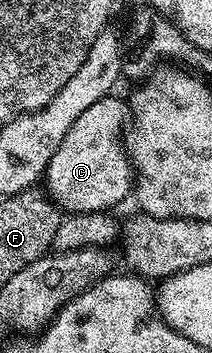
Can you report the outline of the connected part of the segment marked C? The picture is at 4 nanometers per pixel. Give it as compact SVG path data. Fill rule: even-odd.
M110 93L91 109L79 113L75 125L67 129L63 145L55 149L55 157L45 167L43 187L50 199L65 213L109 211L125 198L130 198L135 187L135 172L129 154L123 146L123 132L127 127L127 103Z

